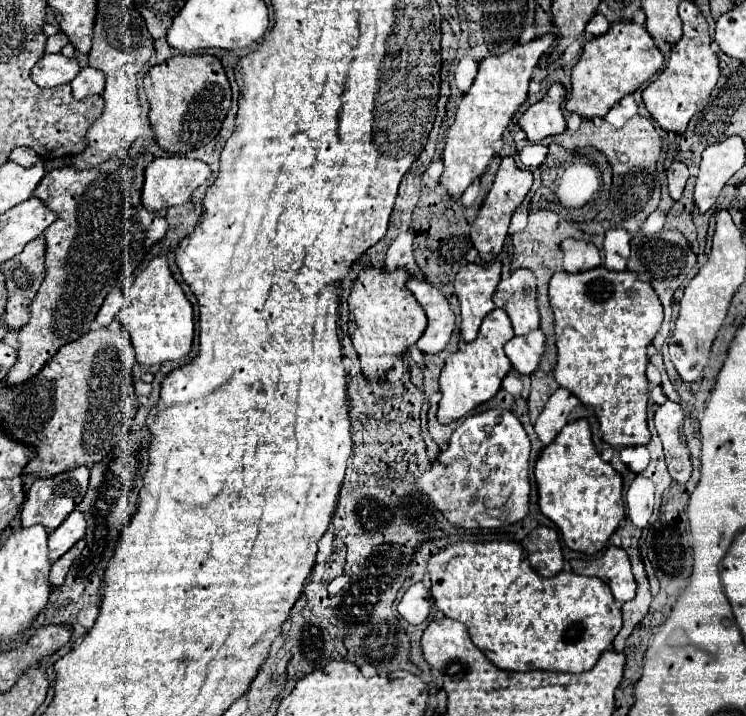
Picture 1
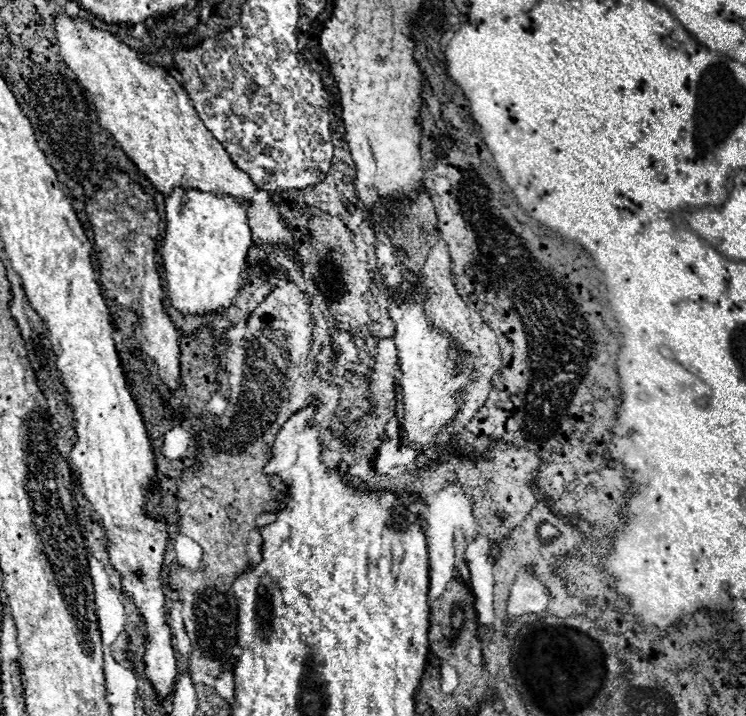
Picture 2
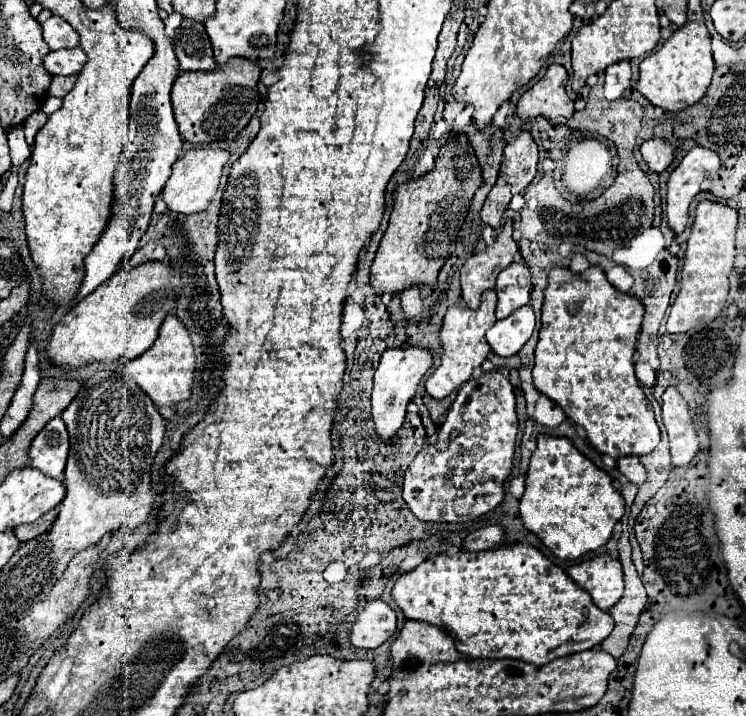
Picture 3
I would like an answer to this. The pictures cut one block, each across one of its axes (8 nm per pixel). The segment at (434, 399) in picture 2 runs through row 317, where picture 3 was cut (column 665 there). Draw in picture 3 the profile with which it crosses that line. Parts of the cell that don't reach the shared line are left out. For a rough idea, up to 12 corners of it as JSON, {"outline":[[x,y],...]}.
{"outline":[[674,386],[662,396],[672,464],[700,450],[688,402]]}

